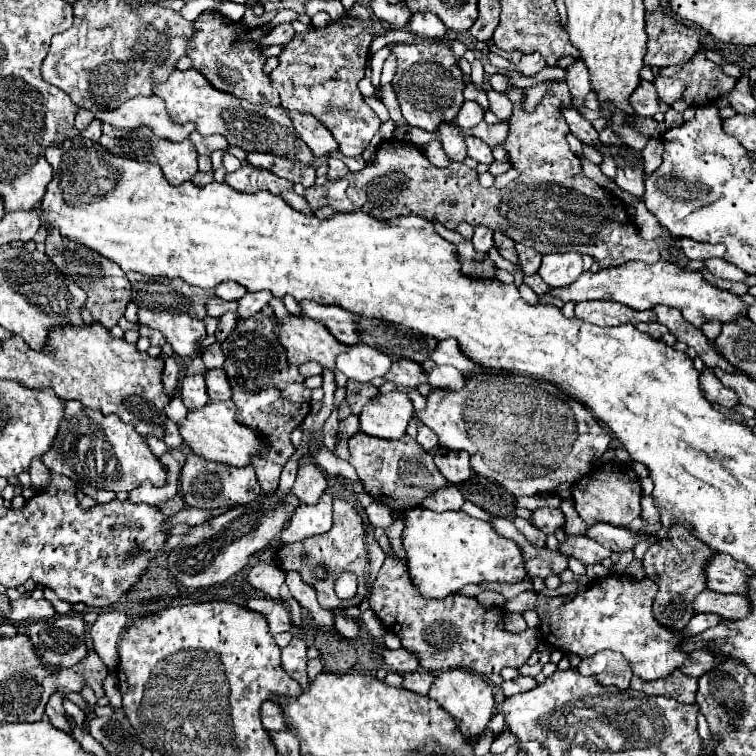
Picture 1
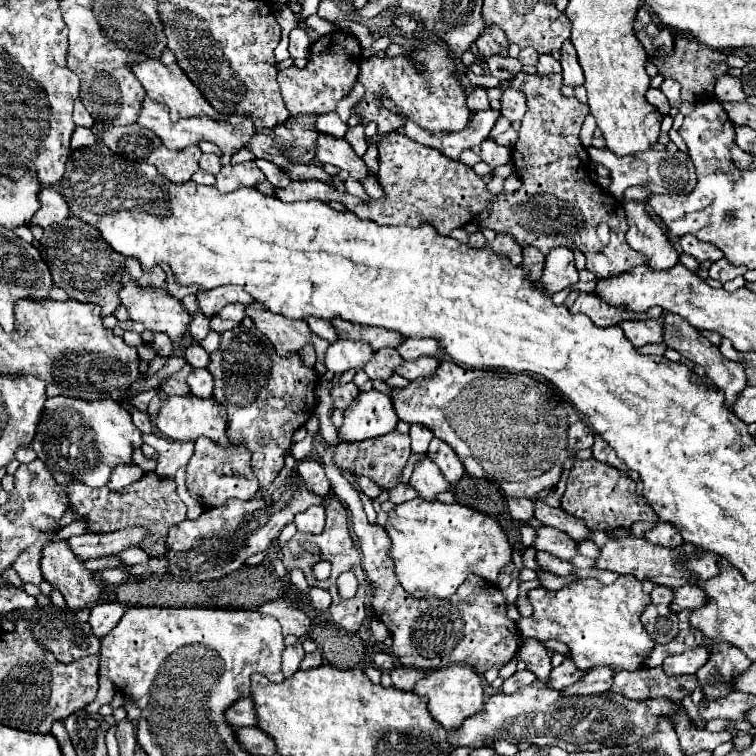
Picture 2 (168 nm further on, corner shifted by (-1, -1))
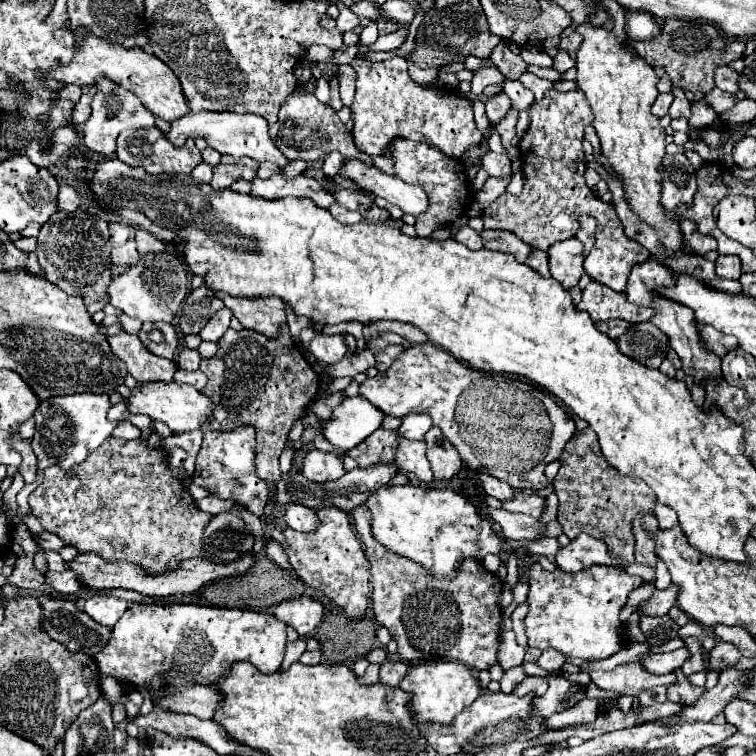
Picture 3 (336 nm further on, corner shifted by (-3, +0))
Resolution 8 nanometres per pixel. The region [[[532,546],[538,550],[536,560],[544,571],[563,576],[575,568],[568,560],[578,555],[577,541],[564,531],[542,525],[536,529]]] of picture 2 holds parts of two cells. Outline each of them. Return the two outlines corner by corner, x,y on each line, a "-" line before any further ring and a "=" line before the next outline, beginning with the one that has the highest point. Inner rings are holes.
544,525
536,529
536,538
532,546
538,552
547,552
559,557
561,561
568,561
578,555
577,541
566,535
564,531
=
537,552
536,560
544,571
548,571
554,575
568,575
575,568
569,561
561,561
559,557
547,552

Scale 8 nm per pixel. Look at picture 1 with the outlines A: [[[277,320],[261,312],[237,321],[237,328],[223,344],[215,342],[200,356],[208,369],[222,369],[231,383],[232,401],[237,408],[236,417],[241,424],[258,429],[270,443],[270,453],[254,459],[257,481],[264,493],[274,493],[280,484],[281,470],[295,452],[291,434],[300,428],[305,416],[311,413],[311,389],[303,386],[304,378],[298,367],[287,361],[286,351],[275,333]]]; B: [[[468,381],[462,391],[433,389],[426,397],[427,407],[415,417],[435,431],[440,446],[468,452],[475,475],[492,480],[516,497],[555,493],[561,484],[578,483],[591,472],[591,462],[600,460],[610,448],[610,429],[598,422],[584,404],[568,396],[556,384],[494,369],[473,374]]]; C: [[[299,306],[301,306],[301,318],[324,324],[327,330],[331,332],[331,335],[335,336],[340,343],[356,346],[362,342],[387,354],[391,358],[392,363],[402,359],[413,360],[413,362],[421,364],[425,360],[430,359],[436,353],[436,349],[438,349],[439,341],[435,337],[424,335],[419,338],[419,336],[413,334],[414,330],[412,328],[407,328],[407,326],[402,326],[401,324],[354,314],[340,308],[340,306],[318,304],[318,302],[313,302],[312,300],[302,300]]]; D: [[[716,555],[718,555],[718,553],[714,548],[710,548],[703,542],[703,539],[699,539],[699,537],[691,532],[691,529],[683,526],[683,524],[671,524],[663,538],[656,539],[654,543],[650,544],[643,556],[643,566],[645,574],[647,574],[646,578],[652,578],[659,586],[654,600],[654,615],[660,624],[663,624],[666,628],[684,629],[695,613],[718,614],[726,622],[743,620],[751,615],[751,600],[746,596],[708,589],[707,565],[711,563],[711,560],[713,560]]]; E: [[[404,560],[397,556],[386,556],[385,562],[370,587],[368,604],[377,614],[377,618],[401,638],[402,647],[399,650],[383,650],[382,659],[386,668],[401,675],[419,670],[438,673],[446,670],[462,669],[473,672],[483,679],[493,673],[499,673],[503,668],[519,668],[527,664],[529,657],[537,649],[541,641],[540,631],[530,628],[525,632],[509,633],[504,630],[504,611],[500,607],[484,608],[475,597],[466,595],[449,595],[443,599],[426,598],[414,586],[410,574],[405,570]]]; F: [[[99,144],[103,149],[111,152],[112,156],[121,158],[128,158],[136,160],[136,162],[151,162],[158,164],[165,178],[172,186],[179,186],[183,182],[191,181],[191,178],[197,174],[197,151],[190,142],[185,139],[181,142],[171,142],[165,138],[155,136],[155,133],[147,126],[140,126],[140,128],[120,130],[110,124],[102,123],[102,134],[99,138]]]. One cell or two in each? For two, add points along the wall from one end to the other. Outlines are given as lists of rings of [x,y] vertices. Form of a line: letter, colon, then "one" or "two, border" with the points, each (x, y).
A: two, border (221, 344), (222, 353), (225, 357), (222, 369)
B: one
C: two, border (354, 314), (355, 328), (361, 341)
D: two, border (708, 589), (703, 590), (694, 599), (693, 608), (696, 612)
E: two, border (402, 647), (410, 649), (416, 655), (422, 669)
F: one

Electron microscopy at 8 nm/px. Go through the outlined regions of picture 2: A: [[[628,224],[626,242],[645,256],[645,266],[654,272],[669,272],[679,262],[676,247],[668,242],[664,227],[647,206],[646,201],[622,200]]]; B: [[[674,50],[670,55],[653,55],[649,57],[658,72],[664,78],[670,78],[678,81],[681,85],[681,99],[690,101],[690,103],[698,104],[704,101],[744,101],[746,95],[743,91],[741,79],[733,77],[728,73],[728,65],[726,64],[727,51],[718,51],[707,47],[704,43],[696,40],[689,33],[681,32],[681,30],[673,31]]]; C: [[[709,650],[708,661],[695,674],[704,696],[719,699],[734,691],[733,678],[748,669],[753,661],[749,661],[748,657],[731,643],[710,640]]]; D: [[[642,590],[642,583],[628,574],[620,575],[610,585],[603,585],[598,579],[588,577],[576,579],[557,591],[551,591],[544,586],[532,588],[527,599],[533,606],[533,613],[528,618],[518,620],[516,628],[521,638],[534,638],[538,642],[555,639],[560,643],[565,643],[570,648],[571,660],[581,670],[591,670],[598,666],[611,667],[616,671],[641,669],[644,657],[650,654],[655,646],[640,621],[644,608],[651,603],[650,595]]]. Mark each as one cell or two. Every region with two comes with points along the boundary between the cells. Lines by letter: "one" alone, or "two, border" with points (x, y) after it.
A: one
B: two, border (726, 74), (724, 73), (714, 83), (715, 98)
C: one
D: one

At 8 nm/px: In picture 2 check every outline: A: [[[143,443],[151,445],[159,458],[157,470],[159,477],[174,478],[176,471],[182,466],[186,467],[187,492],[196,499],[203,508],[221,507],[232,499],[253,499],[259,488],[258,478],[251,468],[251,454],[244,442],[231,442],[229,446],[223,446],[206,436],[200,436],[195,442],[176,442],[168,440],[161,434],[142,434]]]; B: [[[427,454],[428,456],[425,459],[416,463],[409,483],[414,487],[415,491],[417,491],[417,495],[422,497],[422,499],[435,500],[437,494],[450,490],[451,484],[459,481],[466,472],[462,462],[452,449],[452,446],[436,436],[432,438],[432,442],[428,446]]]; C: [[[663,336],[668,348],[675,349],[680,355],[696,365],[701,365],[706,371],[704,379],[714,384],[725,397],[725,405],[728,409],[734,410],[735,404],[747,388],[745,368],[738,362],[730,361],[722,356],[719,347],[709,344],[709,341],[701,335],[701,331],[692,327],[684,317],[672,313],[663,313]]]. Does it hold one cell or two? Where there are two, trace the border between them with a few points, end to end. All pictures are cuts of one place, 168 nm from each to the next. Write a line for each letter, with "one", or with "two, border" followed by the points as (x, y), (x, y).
A: two, border (195, 442), (189, 461), (184, 465)
B: two, border (427, 457), (439, 470), (451, 483)
C: one

